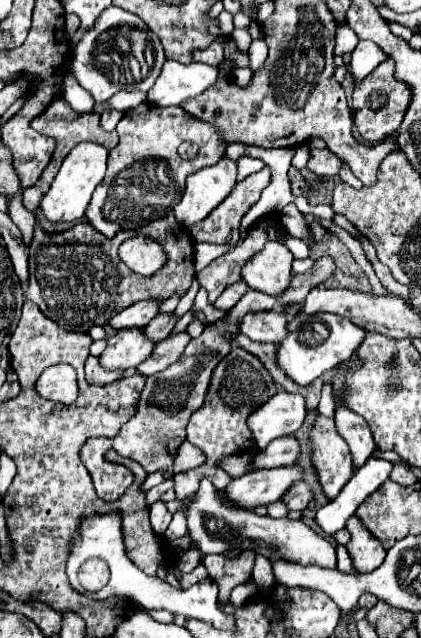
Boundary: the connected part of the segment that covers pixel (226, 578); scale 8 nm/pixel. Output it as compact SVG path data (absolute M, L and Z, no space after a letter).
M244 550L242 558L234 558L234 562L226 562L226 558L222 558L220 554L210 554L204 556L204 566L210 578L218 584L220 598L228 600L234 586L246 584L250 580L254 568L254 552Z

